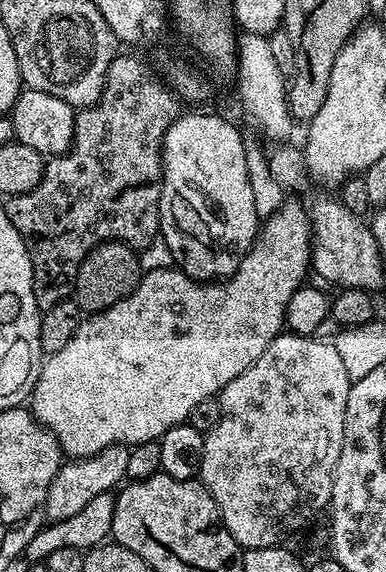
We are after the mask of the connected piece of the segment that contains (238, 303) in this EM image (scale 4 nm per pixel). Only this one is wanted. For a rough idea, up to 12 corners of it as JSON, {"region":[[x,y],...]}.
{"region":[[311,223],[144,272],[39,368],[71,459],[158,441],[284,332]]}

